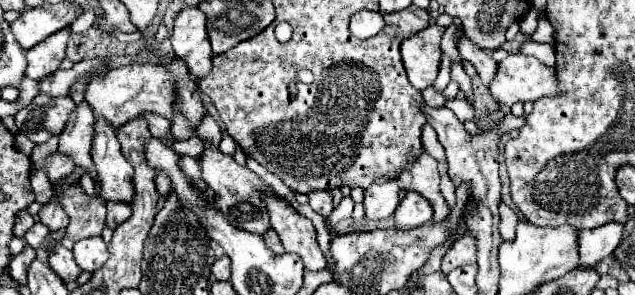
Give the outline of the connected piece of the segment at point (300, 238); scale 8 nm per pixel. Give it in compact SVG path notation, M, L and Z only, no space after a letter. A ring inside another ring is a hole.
M267 197L267 211L271 215L271 227L281 237L287 253L297 253L309 271L327 267L327 259L317 243L315 227L307 217L275 197Z

